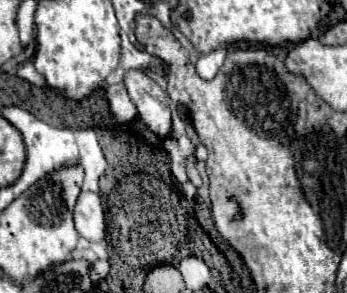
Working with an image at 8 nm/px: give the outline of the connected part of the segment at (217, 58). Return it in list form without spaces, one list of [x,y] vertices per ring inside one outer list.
[[[229,45],[227,47],[221,47],[217,51],[211,51],[209,55],[201,55],[199,61],[197,61],[197,65],[195,65],[197,75],[201,79],[213,79],[217,75],[217,71],[219,71],[221,63],[223,63],[223,57],[225,57],[227,49],[229,49]]]

